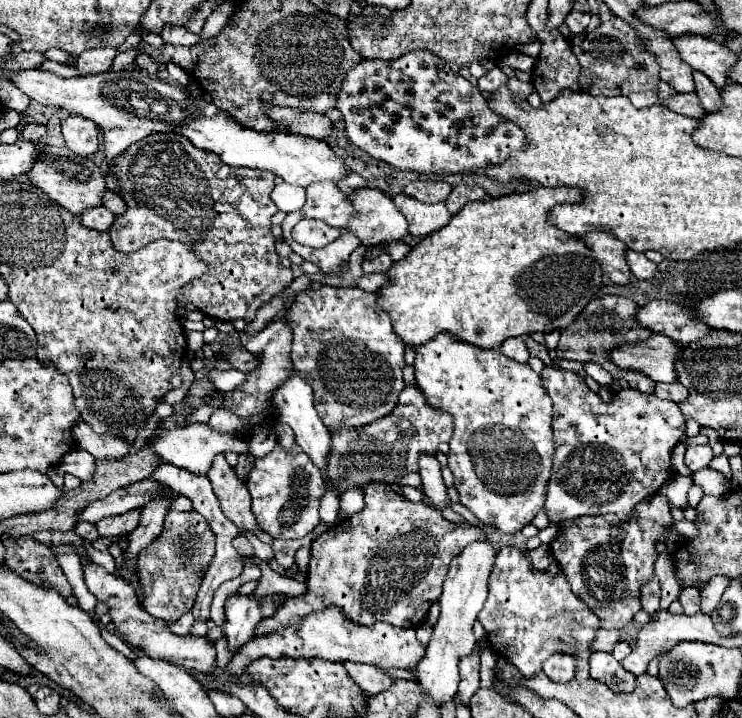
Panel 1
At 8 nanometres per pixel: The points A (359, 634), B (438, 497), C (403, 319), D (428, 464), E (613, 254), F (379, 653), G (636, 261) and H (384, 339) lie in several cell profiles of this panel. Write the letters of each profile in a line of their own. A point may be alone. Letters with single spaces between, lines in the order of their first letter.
A F
B D
C
E
G
H

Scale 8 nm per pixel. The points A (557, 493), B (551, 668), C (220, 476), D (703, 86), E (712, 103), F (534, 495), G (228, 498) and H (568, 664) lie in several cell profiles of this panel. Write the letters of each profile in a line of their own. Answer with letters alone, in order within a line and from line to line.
A
B H
C G
D E
F

